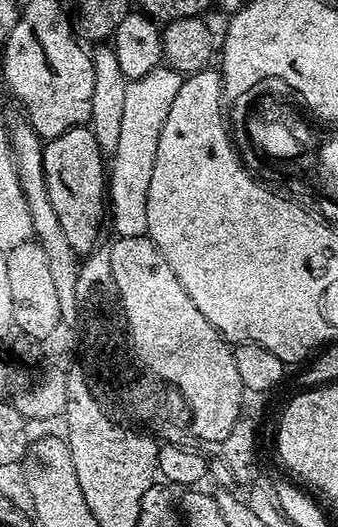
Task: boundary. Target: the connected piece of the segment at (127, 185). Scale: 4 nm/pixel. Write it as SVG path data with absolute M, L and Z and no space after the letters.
M159 65L152 73L144 73L144 77L131 79L125 90L124 110L120 120L120 137L117 138L116 151L108 161L108 223L114 226L117 238L140 237L146 235L148 229L148 184L152 182L152 168L156 165L156 149L160 142L160 133L164 129L164 120L172 109L176 93L180 93L180 85L184 75L169 65Z

